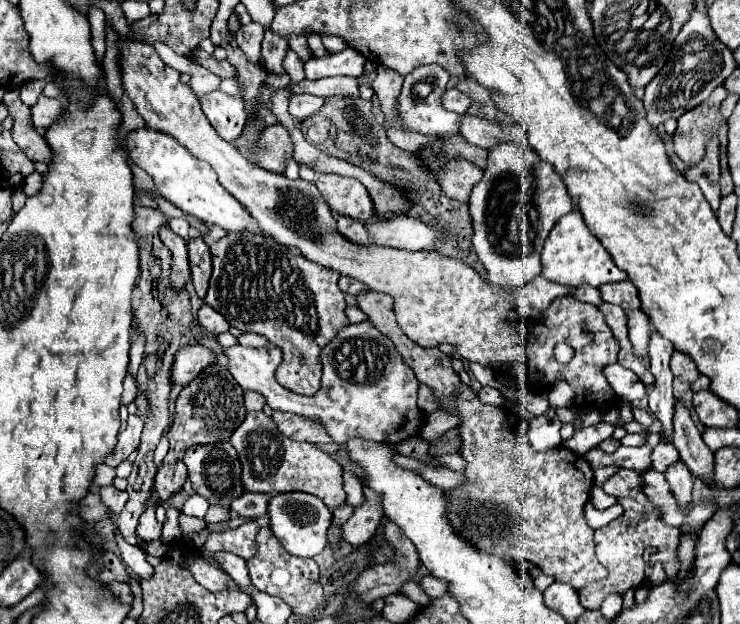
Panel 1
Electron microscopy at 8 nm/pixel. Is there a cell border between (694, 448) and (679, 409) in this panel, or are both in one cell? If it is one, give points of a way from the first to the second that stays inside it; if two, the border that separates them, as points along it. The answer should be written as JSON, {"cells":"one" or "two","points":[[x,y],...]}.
{"cells":"one","points":[[692,443]]}

